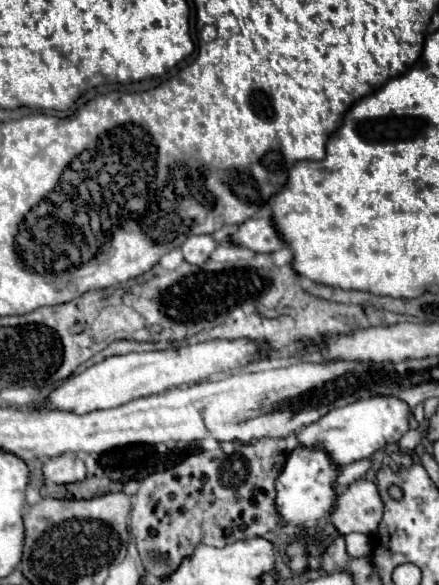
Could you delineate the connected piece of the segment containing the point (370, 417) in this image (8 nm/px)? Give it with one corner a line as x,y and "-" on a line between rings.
370,396
346,404
330,414
322,416
318,422
300,430
298,442
304,446
322,446
332,458
334,464
346,466
350,462
370,458
374,452
384,450
388,444
396,444
410,430
410,408
404,400
396,396

